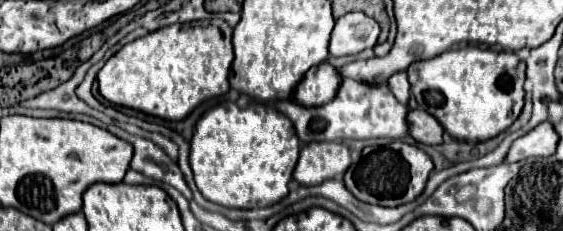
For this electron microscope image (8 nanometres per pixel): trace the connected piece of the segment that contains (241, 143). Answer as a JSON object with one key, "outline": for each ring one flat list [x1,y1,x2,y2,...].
{"outline":[[220,101,218,105,210,107,194,127,190,141,190,167,196,187,208,201,234,209,258,209,274,205,288,195,288,183,298,161,298,151,300,141,292,121,276,111,276,107,268,103,250,103,242,109,234,101]]}

